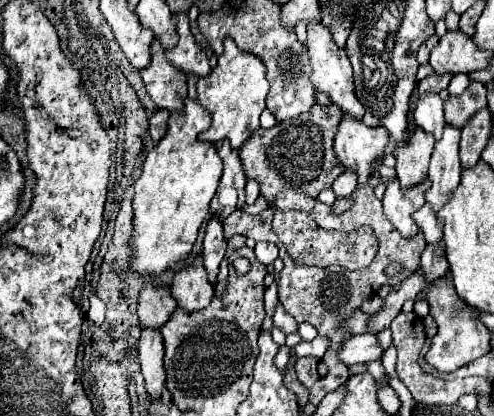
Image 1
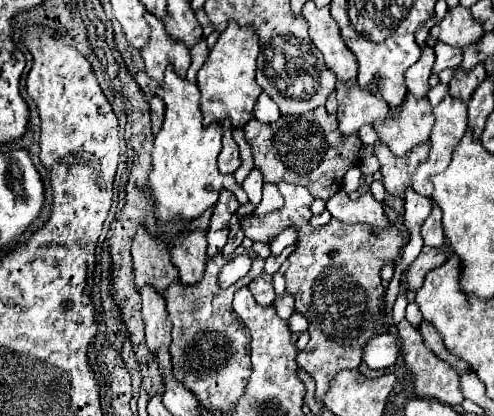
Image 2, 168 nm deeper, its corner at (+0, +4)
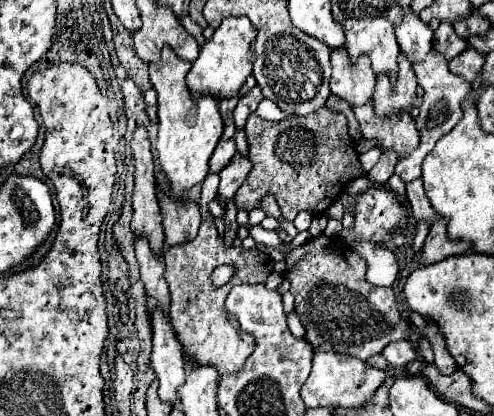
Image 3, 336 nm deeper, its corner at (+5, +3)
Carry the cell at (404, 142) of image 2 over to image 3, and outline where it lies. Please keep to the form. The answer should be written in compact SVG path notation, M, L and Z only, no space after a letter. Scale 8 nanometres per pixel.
M399 53L399 71L395 77L395 85L389 87L389 75L377 75L375 93L373 93L373 107L377 115L391 115L401 111L411 111L417 99L417 77L413 71L411 61Z

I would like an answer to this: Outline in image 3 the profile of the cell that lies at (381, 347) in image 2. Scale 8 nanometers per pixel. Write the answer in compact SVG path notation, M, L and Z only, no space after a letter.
M397 341L393 345L387 345L383 355L393 367L405 367L409 361L417 359L417 349L411 341Z

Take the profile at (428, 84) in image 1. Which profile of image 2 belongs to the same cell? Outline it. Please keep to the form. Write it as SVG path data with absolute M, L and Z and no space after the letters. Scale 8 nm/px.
M436 44L436 64L434 64L434 74L440 74L446 68L458 68L462 64L462 50L460 48L450 48L448 44Z

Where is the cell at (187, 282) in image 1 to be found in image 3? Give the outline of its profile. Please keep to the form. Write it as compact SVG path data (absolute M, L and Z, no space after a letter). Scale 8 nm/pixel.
M157 189L161 213L163 213L163 229L165 229L165 243L179 245L197 235L201 213L195 201L177 201L175 197L165 195Z

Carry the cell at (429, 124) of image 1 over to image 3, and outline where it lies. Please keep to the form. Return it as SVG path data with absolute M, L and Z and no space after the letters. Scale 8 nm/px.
M411 9L405 11L403 21L395 27L395 35L399 49L411 63L421 61L433 41L433 29L429 27L429 23L421 21L419 15L415 15Z

